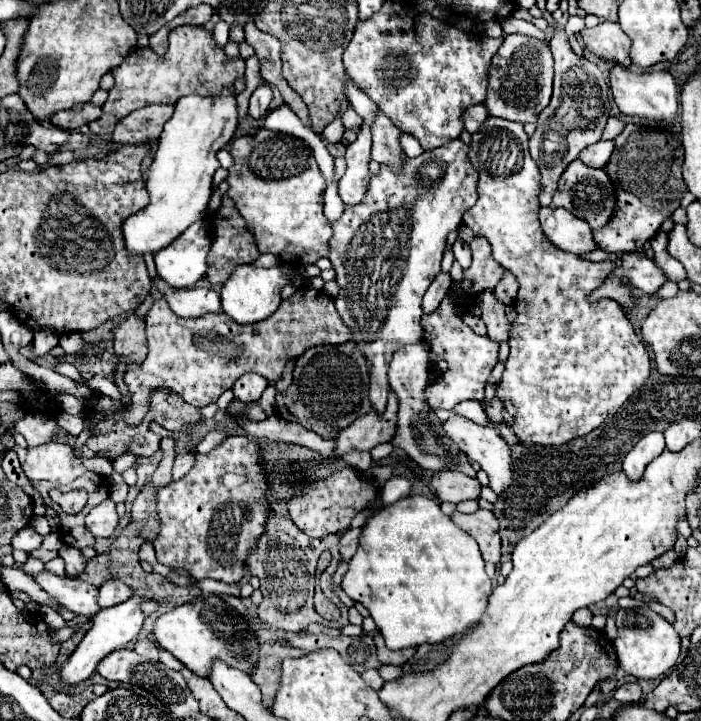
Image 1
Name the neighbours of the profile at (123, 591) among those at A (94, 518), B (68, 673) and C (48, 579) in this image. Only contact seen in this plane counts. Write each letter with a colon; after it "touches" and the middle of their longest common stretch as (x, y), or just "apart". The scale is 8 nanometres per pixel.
A: apart
B: touches (120, 602)
C: touches (98, 600)

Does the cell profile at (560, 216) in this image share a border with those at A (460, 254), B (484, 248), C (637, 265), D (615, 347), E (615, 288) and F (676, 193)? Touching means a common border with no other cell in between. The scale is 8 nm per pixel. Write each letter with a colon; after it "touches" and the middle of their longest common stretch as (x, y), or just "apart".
A: apart
B: apart
C: apart
D: touches (550, 241)
E: apart
F: touches (594, 240)

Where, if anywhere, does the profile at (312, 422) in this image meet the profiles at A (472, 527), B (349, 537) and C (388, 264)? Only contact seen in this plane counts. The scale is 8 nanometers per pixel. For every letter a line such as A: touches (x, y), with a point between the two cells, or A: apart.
A: apart
B: apart
C: touches (368, 370)

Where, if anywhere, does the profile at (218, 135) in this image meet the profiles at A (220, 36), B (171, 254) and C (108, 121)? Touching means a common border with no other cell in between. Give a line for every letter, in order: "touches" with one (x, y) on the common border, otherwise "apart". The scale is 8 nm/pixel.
A: apart
B: touches (178, 236)
C: touches (204, 95)

